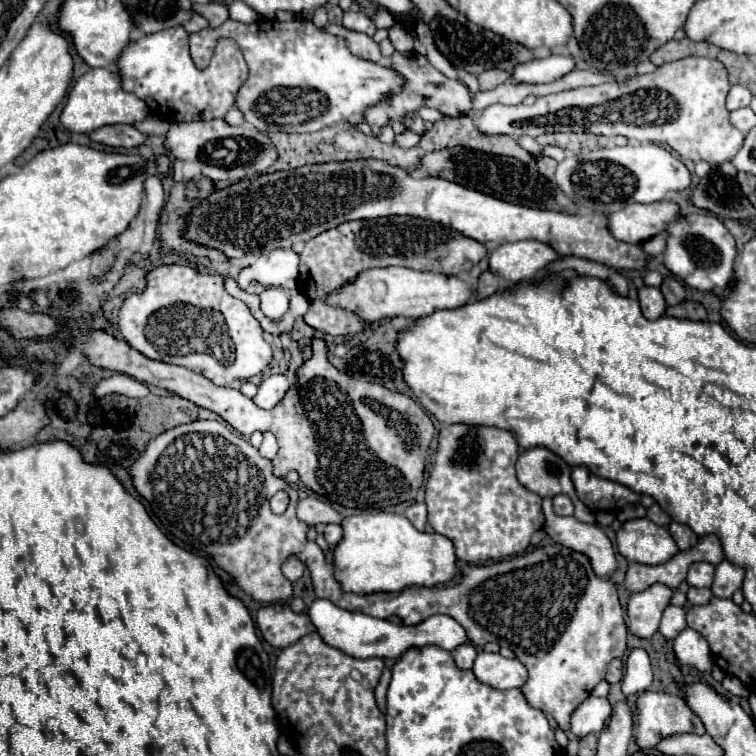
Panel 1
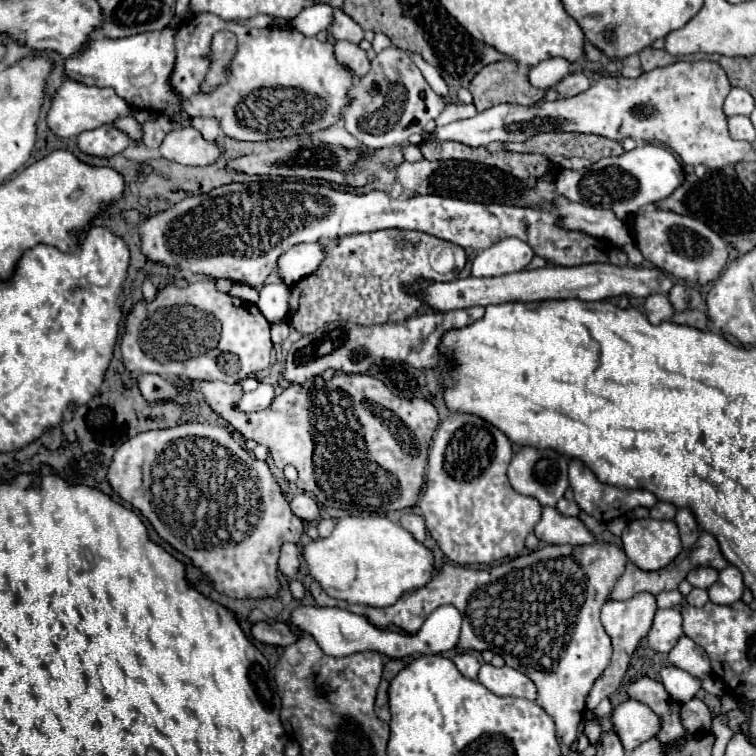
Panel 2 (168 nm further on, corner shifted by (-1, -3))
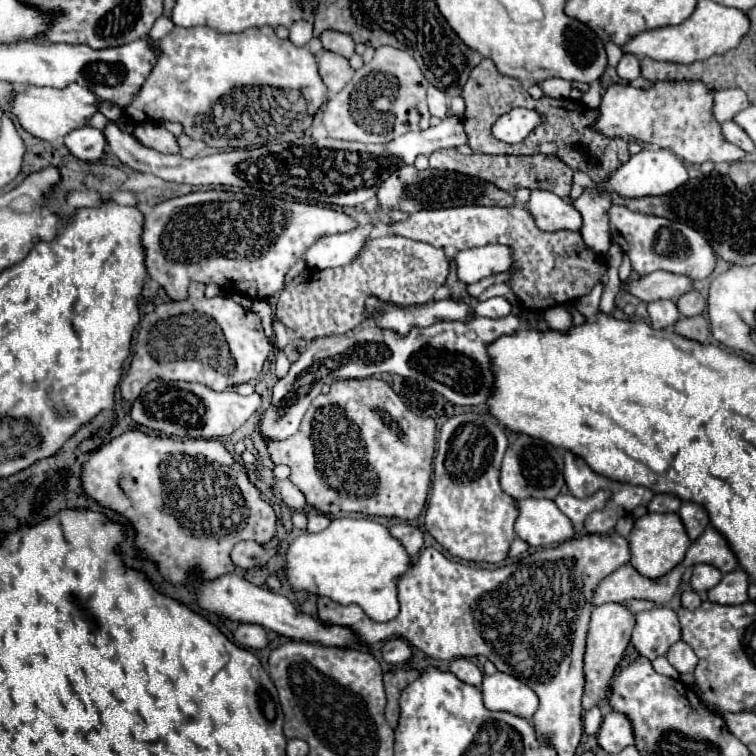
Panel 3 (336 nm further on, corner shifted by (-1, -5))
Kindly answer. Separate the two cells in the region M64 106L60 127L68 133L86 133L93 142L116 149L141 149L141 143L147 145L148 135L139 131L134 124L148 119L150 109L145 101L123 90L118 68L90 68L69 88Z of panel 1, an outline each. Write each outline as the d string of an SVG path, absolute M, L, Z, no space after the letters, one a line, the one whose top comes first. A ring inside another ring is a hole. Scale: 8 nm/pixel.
M90 68L69 88L64 106L60 127L68 133L91 134L106 125L141 123L151 115L145 101L123 90L118 68Z
M115 124L106 125L89 134L90 139L96 143L103 143L116 149L131 147L143 147L141 143L147 145L148 135L139 131L134 124Z

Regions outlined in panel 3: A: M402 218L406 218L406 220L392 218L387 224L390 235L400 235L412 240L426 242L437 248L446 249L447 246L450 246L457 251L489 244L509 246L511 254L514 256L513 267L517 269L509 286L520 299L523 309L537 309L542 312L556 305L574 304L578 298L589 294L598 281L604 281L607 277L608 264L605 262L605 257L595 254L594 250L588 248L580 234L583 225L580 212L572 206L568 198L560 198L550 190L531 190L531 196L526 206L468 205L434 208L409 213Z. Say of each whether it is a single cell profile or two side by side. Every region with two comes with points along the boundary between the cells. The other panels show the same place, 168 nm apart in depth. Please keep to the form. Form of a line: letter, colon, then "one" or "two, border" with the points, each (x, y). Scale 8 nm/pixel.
A: two, border (526, 206), (535, 224), (540, 229), (545, 231), (570, 229), (579, 232)

